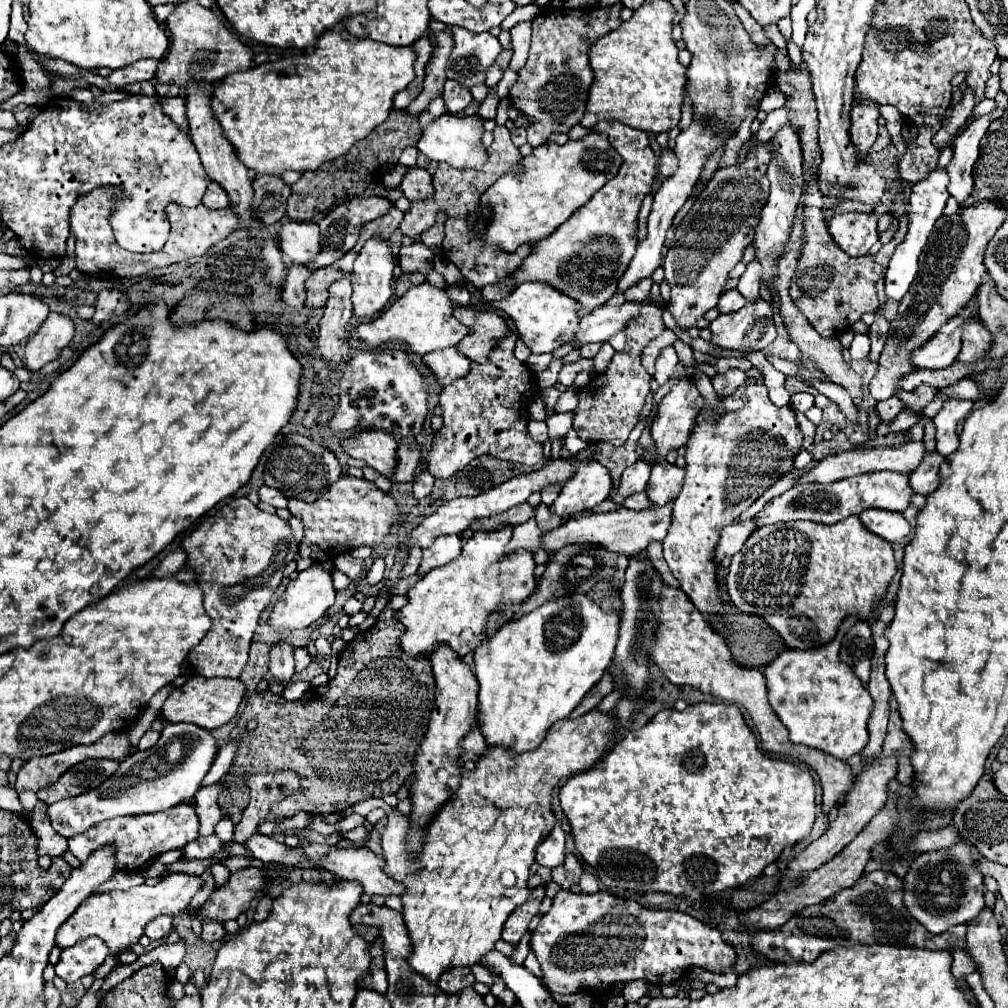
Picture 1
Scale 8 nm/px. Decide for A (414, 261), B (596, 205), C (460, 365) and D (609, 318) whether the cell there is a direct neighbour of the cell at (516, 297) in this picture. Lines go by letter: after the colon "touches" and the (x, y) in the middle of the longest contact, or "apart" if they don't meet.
A: apart
B: touches (552, 286)
C: apart
D: touches (577, 330)

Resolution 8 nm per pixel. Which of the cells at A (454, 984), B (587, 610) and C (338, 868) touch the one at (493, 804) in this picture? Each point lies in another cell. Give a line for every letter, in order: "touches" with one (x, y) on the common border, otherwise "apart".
A: touches (449, 970)
B: touches (533, 748)
C: touches (390, 876)

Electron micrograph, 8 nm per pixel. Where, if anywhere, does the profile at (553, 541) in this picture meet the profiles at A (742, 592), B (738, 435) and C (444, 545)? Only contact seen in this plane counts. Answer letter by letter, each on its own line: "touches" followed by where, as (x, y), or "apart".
A: apart
B: touches (671, 520)
C: apart

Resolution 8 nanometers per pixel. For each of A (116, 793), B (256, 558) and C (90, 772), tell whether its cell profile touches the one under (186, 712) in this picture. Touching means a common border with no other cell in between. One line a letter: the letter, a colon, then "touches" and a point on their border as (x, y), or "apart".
A: touches (189, 722)
B: touches (214, 676)
C: apart

